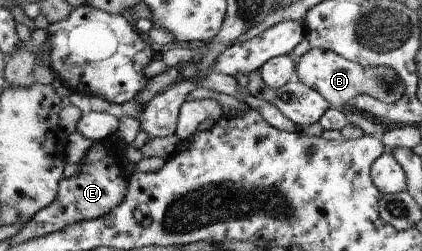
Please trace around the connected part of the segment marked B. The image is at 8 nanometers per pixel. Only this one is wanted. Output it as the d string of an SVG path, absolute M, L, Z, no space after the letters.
M311 48L296 60L295 79L306 86L317 90L334 109L343 109L345 104L351 104L354 97L369 94L377 98L378 102L393 103L405 91L405 86L394 70L390 67L366 68L361 64L346 60L334 51L323 51Z

